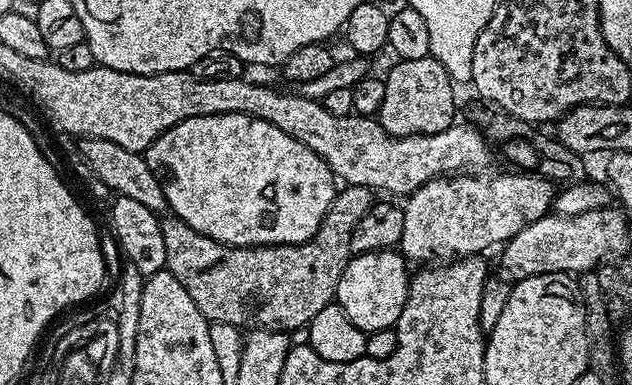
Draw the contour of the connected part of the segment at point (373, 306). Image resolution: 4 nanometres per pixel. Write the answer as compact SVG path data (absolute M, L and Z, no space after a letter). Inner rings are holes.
M395 249L373 250L370 254L358 254L348 259L348 266L344 275L338 280L334 302L344 310L354 326L365 334L395 327L400 321L400 313L408 303L410 297L410 273L404 266L400 266L402 258Z

